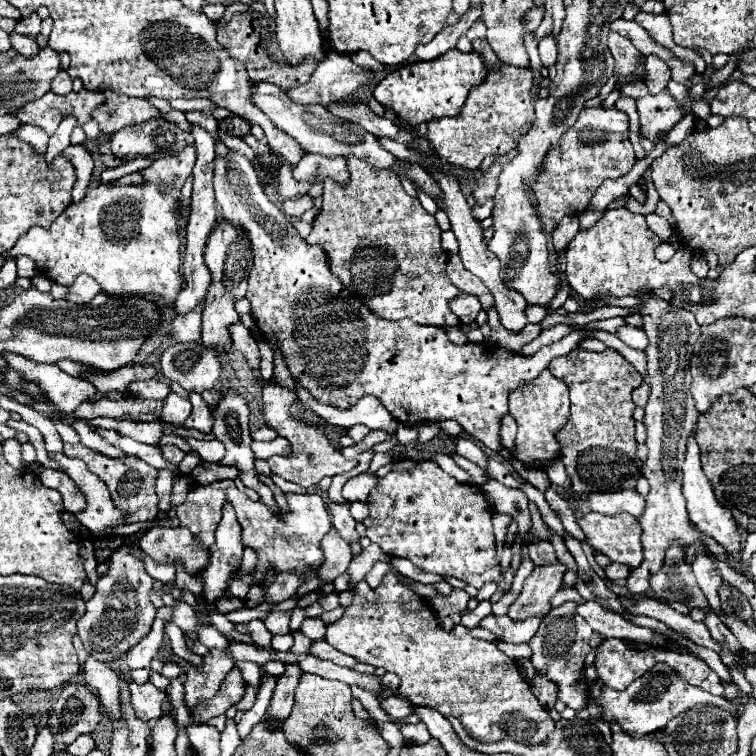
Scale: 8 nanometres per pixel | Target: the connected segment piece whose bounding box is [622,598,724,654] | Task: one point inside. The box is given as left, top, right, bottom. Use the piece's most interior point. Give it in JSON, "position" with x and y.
{"position":[696,631]}

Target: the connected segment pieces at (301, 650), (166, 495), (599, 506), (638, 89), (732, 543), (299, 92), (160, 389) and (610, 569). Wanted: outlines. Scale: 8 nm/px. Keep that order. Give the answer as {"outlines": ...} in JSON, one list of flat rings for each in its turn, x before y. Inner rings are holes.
{"outlines":[[[302,630,292,632,292,636,294,636,294,646,290,648,290,652,292,652,292,654,310,654,312,640,310,640]],[[160,470,158,480,156,480,156,494,160,496,160,510,170,510,170,492,172,492,172,478,176,472,170,470]],[[618,490,618,492,592,492,588,494,590,510,600,514,620,514,628,512,640,516,644,512,644,498,636,490]],[[643,80,638,82,631,82,619,89,620,96,630,96,634,99,641,98,648,94,648,88]],[[692,434,692,438,688,438,688,448,686,448,686,462,682,466,682,472,684,472,684,482,682,482,682,492,684,492,684,498,686,498,686,506,688,506,688,516,690,516,690,522,700,530,704,532,706,536,714,538,718,544,722,544,732,556,740,558,740,550,742,550,742,536,736,528,736,522,732,518,732,514,718,504,718,500,714,498,714,492,712,492,712,486,708,482,708,478,704,476,702,472,702,462,700,462,700,448,698,448,698,442]],[[330,52,326,62,318,64,312,78,306,84,286,90,288,98,296,104,330,104,348,94,356,88,374,80,370,68,356,66,350,56,340,52]],[[140,380,130,384,130,394,138,398,154,398,154,400,164,400,170,394,170,386,162,380]],[[612,562,612,564,608,564,604,568,604,572,606,572,606,576,610,580,626,580,628,574,632,572,632,568,630,566,624,566,624,564,618,564,618,562]]]}

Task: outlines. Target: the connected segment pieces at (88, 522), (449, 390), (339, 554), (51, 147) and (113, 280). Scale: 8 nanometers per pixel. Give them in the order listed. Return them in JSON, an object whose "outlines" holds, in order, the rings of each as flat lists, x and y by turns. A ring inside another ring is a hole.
{"outlines":[[[50,454,50,458,62,466,62,470,76,482,78,490,86,498,86,508,76,514,78,522,90,532,102,534,102,538,116,538,116,534,108,534,106,530,124,526,126,514,116,510,104,482,100,482,100,478,96,478,96,474,92,474,84,462,76,458,68,458,64,454]],[[230,152,228,156,216,158,216,160,214,160,214,188,216,188,216,202,218,202,218,206,220,206,220,216,222,216,224,220,232,222,234,226,240,226,240,228,246,232,246,236,248,236,248,240,250,240,250,244,252,244,254,266,252,266,250,276,248,276,248,292,246,292,246,298,248,298,250,304,252,304,252,314,254,314,254,318,256,318,256,326,262,330,262,334,264,334,266,340,270,340,270,342,276,340,276,342,278,342,278,348,280,348,280,352,282,352,284,358,286,358,286,364,288,364,290,374,292,374,294,378,300,378,302,386,308,388,308,390,314,394,314,398,316,398,318,402,322,402,322,404,330,404,330,406,336,406,336,408,350,408,352,404,358,402,358,398,362,398,362,396,366,396,366,394,372,394,372,396,376,396,376,398,390,410,390,414,392,414,396,420,400,420,400,422,418,424,418,422,436,422,436,420,438,420,438,422,442,422,442,420,456,420,456,422,464,428,464,432,468,432,470,436,474,436,476,440,480,440,484,446,488,446,488,448,492,448,492,450,498,450,500,444,502,444,502,442,500,442,500,420,502,420,502,416,508,412,508,396,510,396,510,392,516,390,516,388,518,388,520,384,524,384,524,382,532,382,532,378,536,378,536,374,540,374,540,372,550,364,552,358,572,352,580,340,584,340,586,336,590,336,590,334,596,332,594,328,570,330,570,334,564,336,562,340,552,342,552,344,540,348,534,356,526,358,526,356,522,356,522,354,516,354,516,352,498,348,498,346,494,346,494,344,490,344,490,348,488,348,486,344,472,344,472,342,468,342,468,344,464,344,464,346,456,346,456,344,452,344,452,342,448,340,448,336,446,336,446,332,444,332,442,328,436,328,436,326,422,326,422,324,412,322,410,318,404,318,404,320,398,320,398,322,382,320,382,318,378,318,376,314,368,312,366,306,362,306,360,302,356,302,356,300,352,298,352,294,342,286,342,282,338,282,338,278,330,272,326,252,324,252,320,246,310,246,310,244,306,244,306,240,302,240,302,238,298,236,298,232,296,232,296,230,292,228,292,224,286,220,284,212,282,212,274,202,268,200,268,196,264,194,264,190,262,190,262,186,260,186,260,180,258,180,256,170,252,168,252,164,250,164,242,154]],[[334,528,322,538,322,550,324,550,324,564,318,570,318,578,322,580,322,584,326,584,334,582,334,578,338,578,348,570,352,552,350,544,344,542]],[[74,118,62,120,62,124,60,124,58,130,54,132,54,136,50,138,50,144,48,144,48,150,46,150,46,162,48,162,48,164,52,164,52,160,54,160,66,146,70,146,70,132,72,132,74,126,76,126,76,120,74,120]],[[188,146,188,148,184,148,182,152,172,154,172,156,158,158,158,160,154,160,148,168,140,170,140,174,142,174,142,178,144,178,142,184,136,184,136,186,126,186,126,184,116,186,114,182,106,182,106,184,100,182,100,184,96,184,96,186,90,186,88,192,86,192,86,196,84,196,80,202,72,202,72,204,64,210,64,214,60,214,60,218,56,218,56,222,54,222,50,228,38,228,38,226,34,226,32,230,28,230,28,234,24,234,24,238,20,238,12,250,6,250,6,252,2,254,4,260,18,260,20,256,28,256,28,258,32,258,32,260,36,262,38,274,42,274,42,276,46,276,46,278,50,278,52,282,62,284,62,286,72,286,72,282,78,278,78,274,84,272,84,274,92,276,92,278,102,286,102,290,104,290,108,296,142,296,142,298,154,298,154,302,162,304,164,308,172,308,176,296,178,296,180,290,182,290,182,274,180,274,180,244,182,244,182,240,180,240,180,190,182,190,184,180,192,174,194,162,196,162,196,150,194,150,192,146]]]}

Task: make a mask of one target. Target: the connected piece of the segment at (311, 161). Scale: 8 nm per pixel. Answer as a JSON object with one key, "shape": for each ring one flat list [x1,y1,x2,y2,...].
{"shape":[[304,154,304,158,292,166,292,174,298,182,324,182,324,178,332,178,340,186,348,186,348,166,344,158,322,158,318,154]]}

